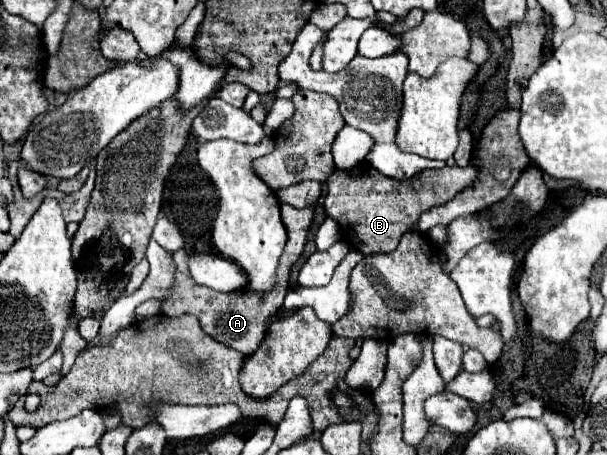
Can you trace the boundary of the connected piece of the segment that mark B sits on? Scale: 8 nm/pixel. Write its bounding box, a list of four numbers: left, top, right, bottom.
[325,162,479,256]

